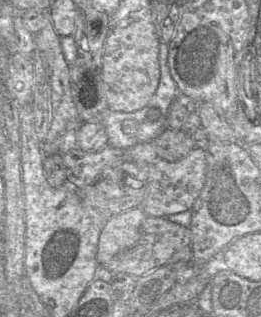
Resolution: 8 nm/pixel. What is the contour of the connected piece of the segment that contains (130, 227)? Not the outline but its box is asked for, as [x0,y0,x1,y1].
[96,207,146,266]

